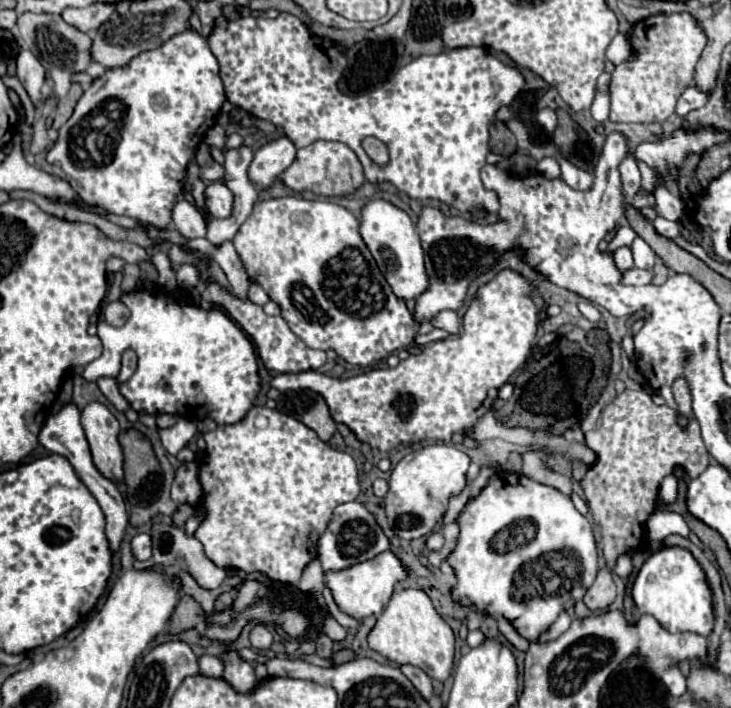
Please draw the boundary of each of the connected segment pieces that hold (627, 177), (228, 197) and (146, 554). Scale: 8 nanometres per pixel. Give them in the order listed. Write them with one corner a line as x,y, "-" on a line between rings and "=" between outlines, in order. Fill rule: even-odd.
627,156
623,160
623,164
619,166
619,172
621,172
621,180
623,180
623,192
631,200
641,190
641,172
639,172
635,156
=
215,182
205,188
207,208
215,218
229,218
233,212
233,192
221,182
=
137,534
131,540
131,552
135,556
135,560
149,560
151,558
151,538
149,534

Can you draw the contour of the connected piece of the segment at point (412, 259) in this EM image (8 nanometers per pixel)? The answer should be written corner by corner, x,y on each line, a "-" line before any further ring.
385,200
369,202
361,212
361,228
359,228
369,252
373,254
377,266
381,268
385,280
393,288
393,294
399,300
417,300
425,288
429,288
429,276
425,272
423,250
419,236
411,218

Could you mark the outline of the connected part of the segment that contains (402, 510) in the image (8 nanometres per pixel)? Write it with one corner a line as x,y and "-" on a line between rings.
431,444
407,454
391,472
389,492
385,496
385,512
389,526
399,538
415,540
429,536
443,522
449,500
459,496
467,486
467,470
471,458
455,444

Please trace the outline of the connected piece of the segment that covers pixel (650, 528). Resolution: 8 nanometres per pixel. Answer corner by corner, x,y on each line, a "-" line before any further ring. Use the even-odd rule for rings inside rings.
657,510
645,524
645,538
649,542
649,546
661,546
663,538
671,536
671,534
679,534
679,536
689,536
689,526
685,522
685,518
681,514
673,514
673,512
663,512

